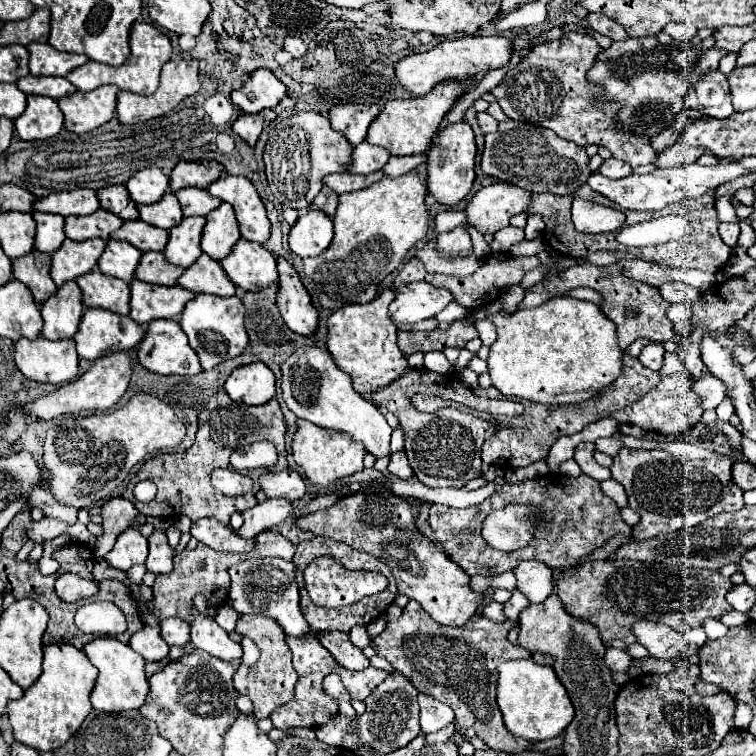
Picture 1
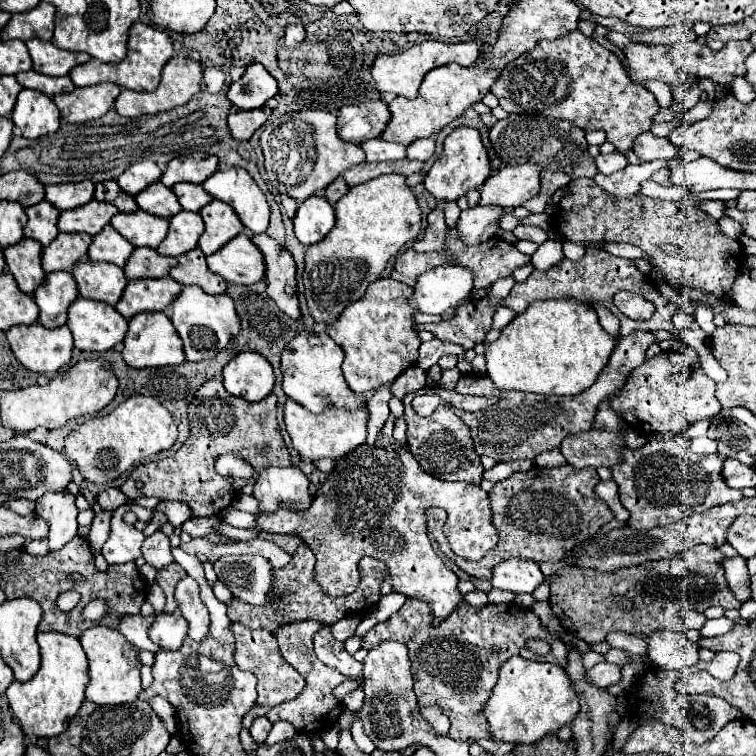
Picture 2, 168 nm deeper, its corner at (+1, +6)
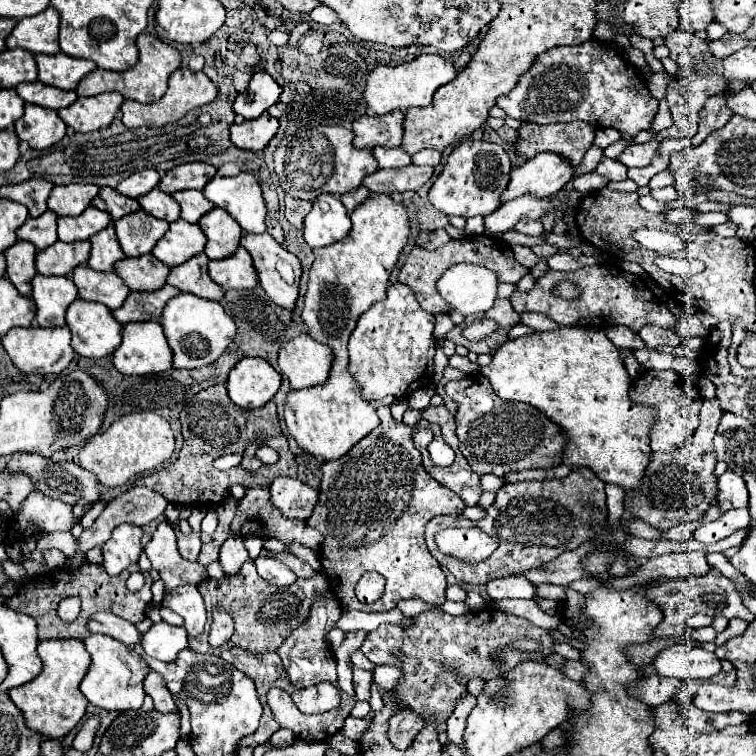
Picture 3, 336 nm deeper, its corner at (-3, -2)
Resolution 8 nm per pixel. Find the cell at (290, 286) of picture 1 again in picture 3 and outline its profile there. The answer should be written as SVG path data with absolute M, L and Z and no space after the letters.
M260 233L260 235L242 235L240 245L252 255L254 259L254 267L258 273L258 281L262 285L262 289L266 291L266 295L282 305L284 309L294 307L296 297L298 297L298 283L300 283L300 275L302 275L302 267L296 255L292 255L290 251L286 251L284 247L280 247L268 233Z

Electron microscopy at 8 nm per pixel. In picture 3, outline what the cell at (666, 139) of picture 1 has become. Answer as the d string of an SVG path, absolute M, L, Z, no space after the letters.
M718 93L706 101L706 105L700 111L700 125L698 133L692 137L692 145L700 145L708 137L708 133L722 129L730 121L734 113L726 105L726 97L728 97L726 93Z

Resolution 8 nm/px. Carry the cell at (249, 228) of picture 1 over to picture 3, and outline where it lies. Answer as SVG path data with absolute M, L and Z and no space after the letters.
M240 173L236 177L216 175L206 183L202 193L216 207L228 211L246 233L266 231L266 205L252 173Z

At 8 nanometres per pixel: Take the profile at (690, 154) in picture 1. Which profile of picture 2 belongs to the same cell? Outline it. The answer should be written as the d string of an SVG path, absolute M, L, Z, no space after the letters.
M642 133L642 137L638 137L634 153L642 161L656 161L656 159L676 159L680 155L680 149L666 137L654 137L652 133Z

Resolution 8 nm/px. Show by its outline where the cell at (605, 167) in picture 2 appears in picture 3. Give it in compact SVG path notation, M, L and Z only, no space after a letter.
M604 157L604 159L598 163L598 167L596 167L596 173L608 177L610 181L624 181L624 179L628 179L628 177L626 177L626 171L628 171L626 165L622 165L622 163L616 161L616 159L608 159L608 157Z

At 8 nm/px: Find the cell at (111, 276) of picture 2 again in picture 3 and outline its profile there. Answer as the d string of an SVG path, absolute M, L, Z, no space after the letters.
M88 265L76 267L72 281L78 287L80 299L108 305L108 309L120 307L130 293L130 289L124 285L124 281L120 281L116 273L100 273Z

